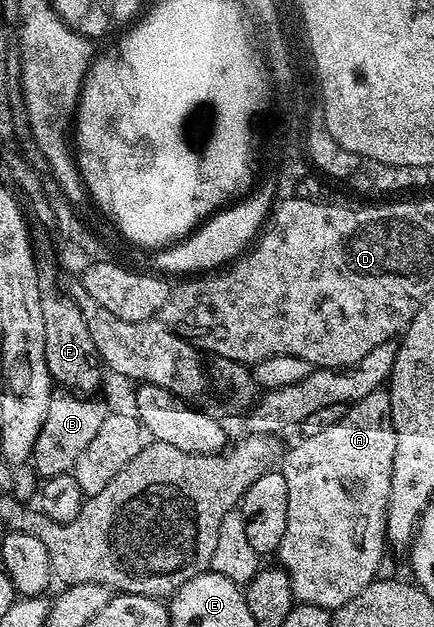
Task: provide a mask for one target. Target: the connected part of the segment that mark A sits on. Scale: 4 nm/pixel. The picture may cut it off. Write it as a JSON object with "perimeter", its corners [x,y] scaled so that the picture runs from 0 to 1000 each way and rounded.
{"perimeter":[[[899,624],[841,628],[841,635],[802,649],[786,673],[749,679],[740,692],[698,695],[691,703],[647,727],[647,751],[666,781],[666,820],[657,826],[657,858],[647,858],[638,900],[666,915],[687,962],[770,973],[832,947],[866,923],[882,874],[894,872],[892,809],[906,775],[906,724],[915,718]]]}

